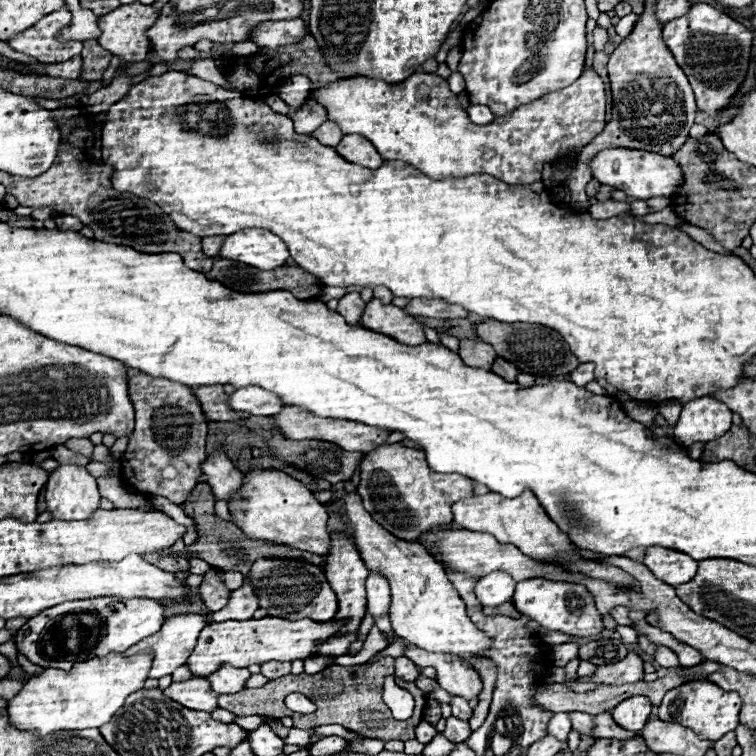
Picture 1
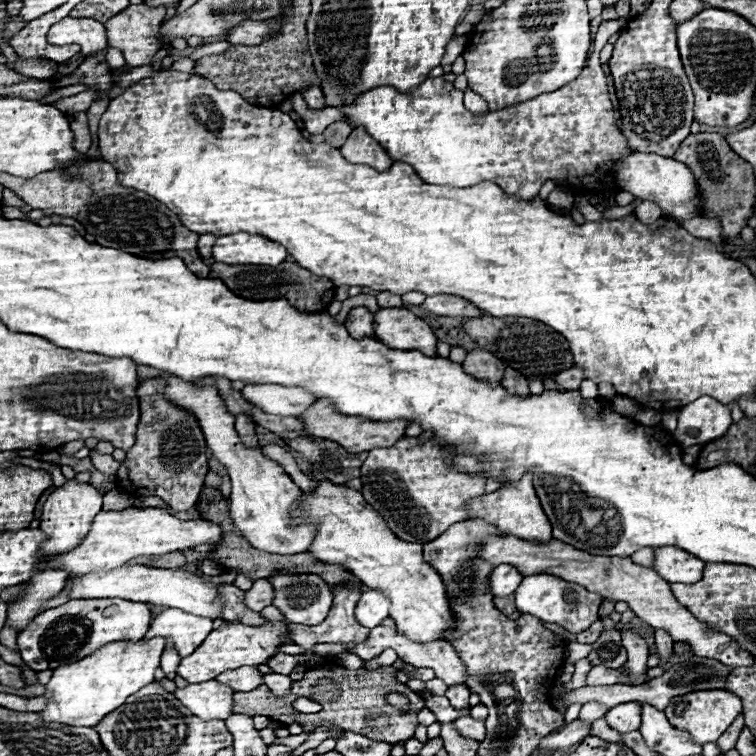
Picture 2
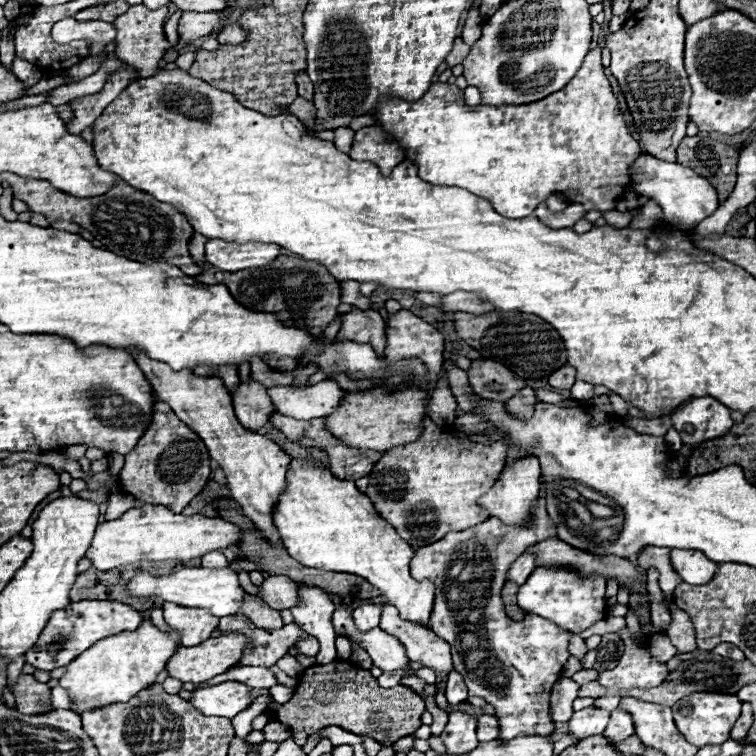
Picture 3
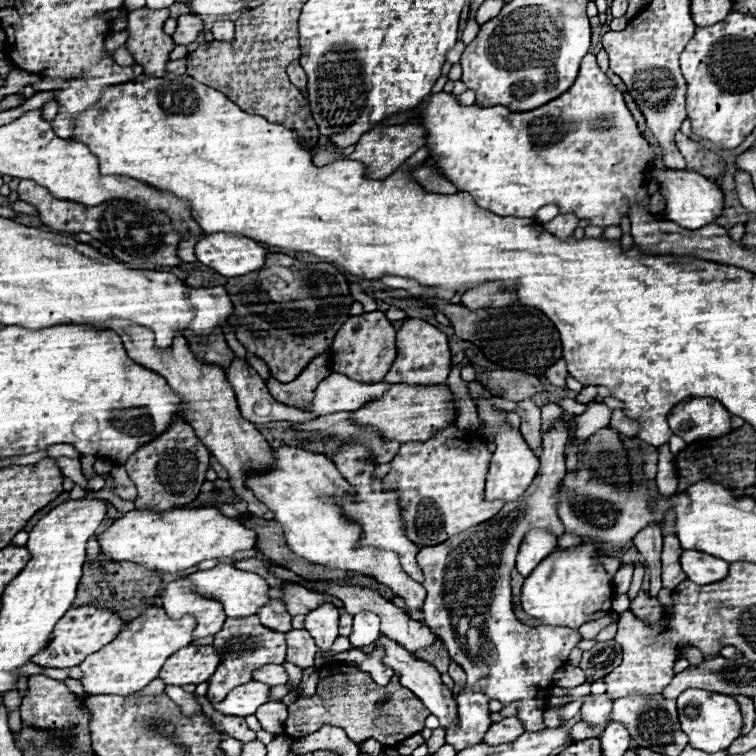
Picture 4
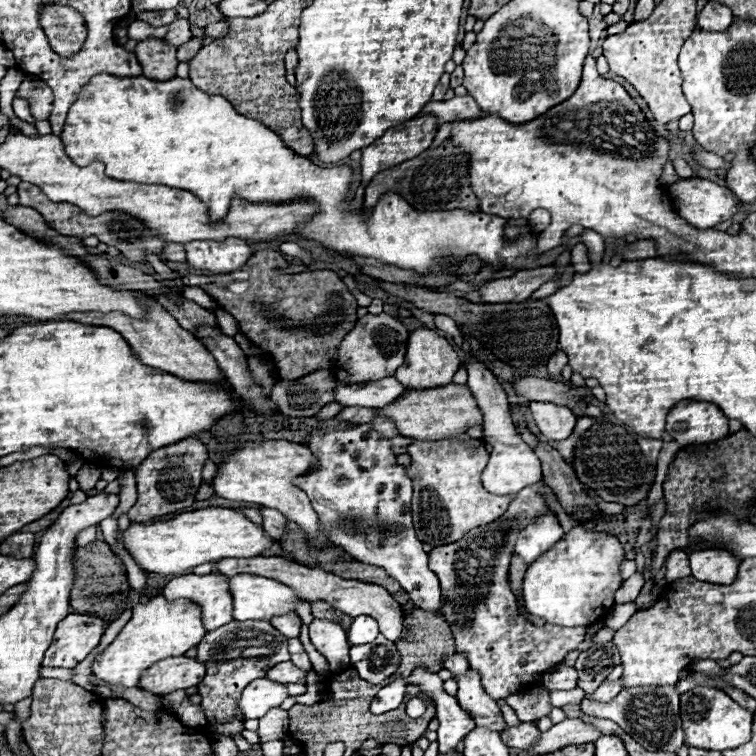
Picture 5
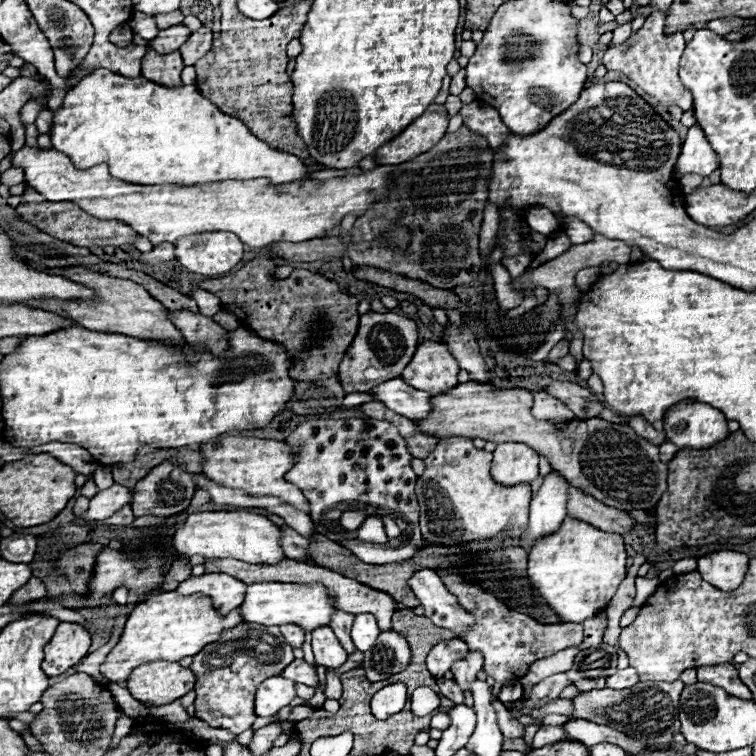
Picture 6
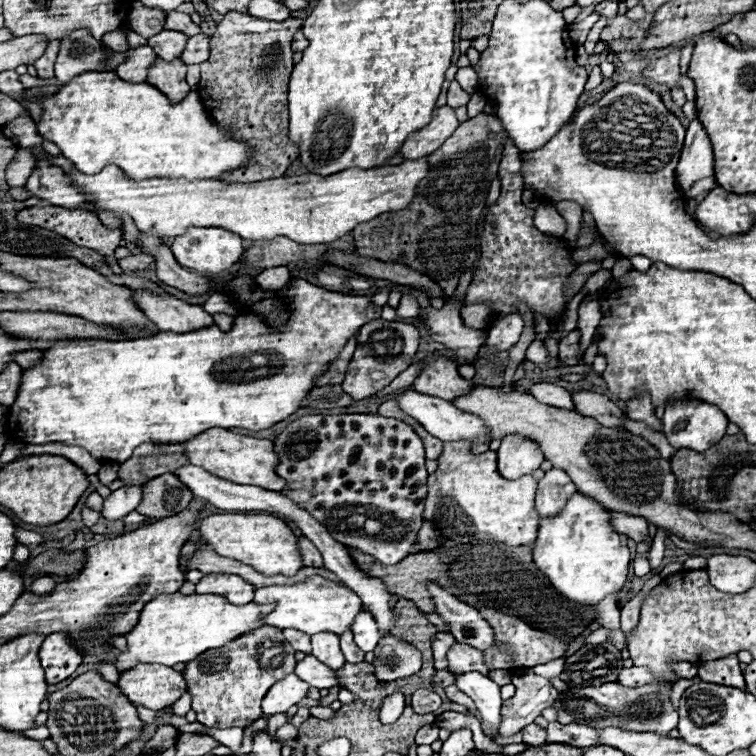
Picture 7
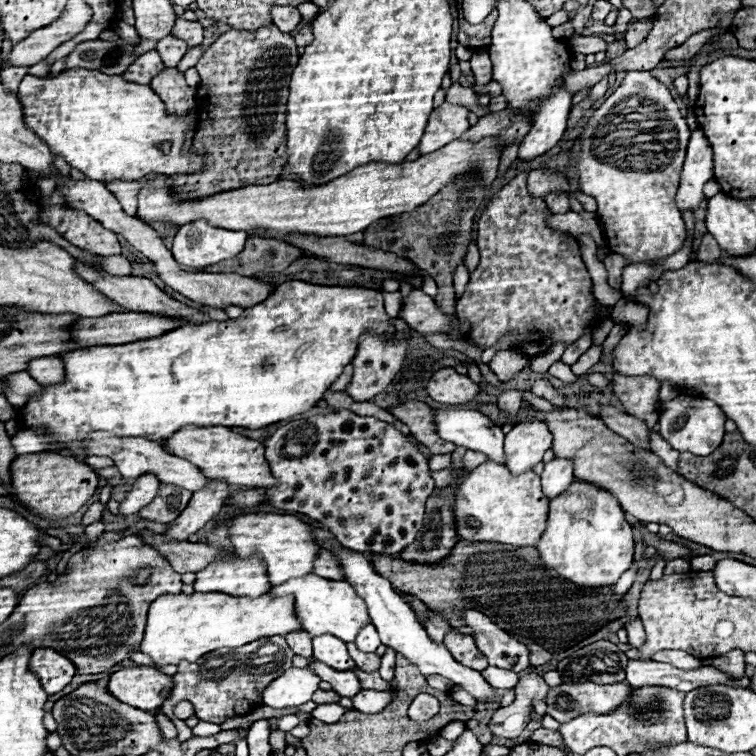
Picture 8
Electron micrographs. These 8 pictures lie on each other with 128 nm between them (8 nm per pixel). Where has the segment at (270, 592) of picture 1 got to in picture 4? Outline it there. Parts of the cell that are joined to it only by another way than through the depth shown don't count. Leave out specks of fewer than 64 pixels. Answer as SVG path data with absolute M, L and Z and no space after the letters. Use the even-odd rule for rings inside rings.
M328 602L310 610L304 618L304 628L310 632L310 636L316 640L318 648L324 654L332 648L332 642L338 638L338 618L338 608Z

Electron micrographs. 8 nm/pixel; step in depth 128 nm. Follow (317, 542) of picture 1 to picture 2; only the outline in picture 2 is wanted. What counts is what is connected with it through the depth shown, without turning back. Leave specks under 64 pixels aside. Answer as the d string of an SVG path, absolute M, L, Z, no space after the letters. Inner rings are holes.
M160 374L160 378L168 380L164 396L178 406L190 410L206 436L206 444L212 456L226 466L228 476L232 480L232 496L230 496L230 516L242 536L256 546L258 550L272 552L272 554L300 554L306 552L316 536L318 524L298 524L292 526L292 506L302 498L302 490L290 480L282 466L274 460L268 460L260 448L246 448L236 430L234 430L234 416L228 414L218 390L214 386L198 388L192 382L180 382L180 378L172 378L172 374Z

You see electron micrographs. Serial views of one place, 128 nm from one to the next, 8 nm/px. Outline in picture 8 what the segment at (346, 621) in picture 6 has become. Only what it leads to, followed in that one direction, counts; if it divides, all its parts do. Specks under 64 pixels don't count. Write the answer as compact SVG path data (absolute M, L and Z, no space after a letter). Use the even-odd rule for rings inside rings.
M348 642L346 646L348 646L350 658L356 662L356 666L358 666L360 670L364 670L364 672L374 672L374 670L380 668L380 658L378 658L376 654L364 654L364 652L360 652L354 642Z

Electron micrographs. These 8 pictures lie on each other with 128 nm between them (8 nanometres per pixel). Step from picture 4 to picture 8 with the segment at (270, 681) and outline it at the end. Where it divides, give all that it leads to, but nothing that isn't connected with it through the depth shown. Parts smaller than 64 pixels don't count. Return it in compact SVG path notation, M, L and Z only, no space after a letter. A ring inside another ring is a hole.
M312 660L308 664L308 668L320 676L320 680L324 682L330 682L332 684L332 690L338 692L340 696L354 696L360 692L360 682L358 682L358 676L348 670L348 672L340 672L340 670L332 670L330 666L326 666L324 662L318 662L318 660Z

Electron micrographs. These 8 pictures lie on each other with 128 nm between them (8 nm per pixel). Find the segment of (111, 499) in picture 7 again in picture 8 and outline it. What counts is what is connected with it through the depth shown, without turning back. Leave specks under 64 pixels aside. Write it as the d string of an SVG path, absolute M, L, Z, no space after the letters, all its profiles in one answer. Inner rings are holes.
M144 474L144 476L136 478L136 482L132 484L132 490L120 502L118 514L120 516L136 514L140 508L144 508L148 502L152 502L152 498L156 496L158 486L160 486L160 480L156 476L152 476L152 474Z

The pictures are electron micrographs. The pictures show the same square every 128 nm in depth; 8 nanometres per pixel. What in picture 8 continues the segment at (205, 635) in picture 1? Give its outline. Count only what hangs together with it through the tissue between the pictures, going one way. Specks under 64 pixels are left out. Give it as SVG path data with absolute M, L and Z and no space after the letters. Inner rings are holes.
M132 666L132 668L122 668L110 676L108 690L112 696L116 696L120 702L146 710L146 712L156 712L164 700L172 694L172 676L162 674L154 666Z

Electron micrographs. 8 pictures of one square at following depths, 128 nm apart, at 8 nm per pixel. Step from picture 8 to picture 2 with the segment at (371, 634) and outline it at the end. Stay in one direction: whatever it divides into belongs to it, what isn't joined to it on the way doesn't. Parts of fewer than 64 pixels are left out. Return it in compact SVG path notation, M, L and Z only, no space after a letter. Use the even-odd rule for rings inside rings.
M368 588L366 592L362 592L362 598L356 606L356 618L362 626L376 628L388 618L388 610L390 610L388 596L380 590Z

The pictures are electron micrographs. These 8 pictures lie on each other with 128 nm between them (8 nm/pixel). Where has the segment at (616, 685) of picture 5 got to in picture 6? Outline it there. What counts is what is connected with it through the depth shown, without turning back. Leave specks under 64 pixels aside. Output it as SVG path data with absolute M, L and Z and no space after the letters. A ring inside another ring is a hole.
M624 668L624 670L618 670L614 676L606 678L606 686L608 688L616 688L616 690L622 690L622 688L630 688L638 682L638 674L636 670L632 668Z

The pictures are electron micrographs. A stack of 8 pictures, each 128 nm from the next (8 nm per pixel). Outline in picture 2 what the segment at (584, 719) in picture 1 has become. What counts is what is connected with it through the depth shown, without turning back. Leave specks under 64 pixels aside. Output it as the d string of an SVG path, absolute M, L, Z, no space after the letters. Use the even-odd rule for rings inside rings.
M598 718L598 720L594 720L594 722L590 724L590 736L598 736L598 738L608 740L608 742L622 742L622 740L620 740L620 734L618 734L616 730L612 730L612 728L604 722L604 718Z

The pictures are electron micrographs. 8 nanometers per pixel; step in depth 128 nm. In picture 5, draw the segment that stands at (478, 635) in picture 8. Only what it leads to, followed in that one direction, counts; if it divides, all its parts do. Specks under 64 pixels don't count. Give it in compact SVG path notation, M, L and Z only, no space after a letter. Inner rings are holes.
M354 426L330 434L324 434L322 430L314 430L310 434L308 448L318 458L320 468L314 470L312 474L306 474L304 478L298 478L296 486L300 484L300 488L308 494L330 538L340 548L344 548L354 560L384 568L412 596L410 600L414 602L414 606L438 614L442 594L438 588L438 578L428 568L428 554L424 552L422 542L414 534L412 512L410 512L412 484L404 474L404 466L396 464L396 456L390 450L388 438L376 434L372 426Z

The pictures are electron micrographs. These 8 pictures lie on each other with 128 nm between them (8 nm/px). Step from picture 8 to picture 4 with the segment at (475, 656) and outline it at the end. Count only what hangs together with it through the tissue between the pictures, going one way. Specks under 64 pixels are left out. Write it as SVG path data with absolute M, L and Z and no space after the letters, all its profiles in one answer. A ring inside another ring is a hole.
M466 686L464 692L456 696L456 712L458 724L446 730L446 744L452 744L456 752L460 752L468 746L480 744L488 726L492 724L488 696Z

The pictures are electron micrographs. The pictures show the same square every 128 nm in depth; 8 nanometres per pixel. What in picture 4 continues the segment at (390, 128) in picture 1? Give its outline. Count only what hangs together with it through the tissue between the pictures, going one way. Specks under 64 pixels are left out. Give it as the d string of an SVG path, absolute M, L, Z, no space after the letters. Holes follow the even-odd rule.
M586 54L584 60L582 60L582 66L580 66L580 72L574 80L574 84L564 92L560 94L558 98L550 100L548 104L536 108L536 110L528 110L528 112L510 112L506 106L490 106L490 108L480 108L480 106L462 106L458 104L456 96L454 94L448 94L448 92L436 92L436 94L430 94L426 100L420 102L420 106L416 106L416 118L412 122L418 122L424 126L426 130L426 146L430 150L430 156L426 158L428 164L436 166L440 170L440 174L444 178L448 178L450 182L454 182L460 190L466 190L472 194L474 202L480 206L480 208L488 208L490 212L498 214L498 216L516 216L516 218L530 218L534 216L542 206L546 204L558 204L560 206L560 212L562 214L576 214L580 220L590 220L590 224L596 224L596 226L602 226L602 228L608 228L608 226L614 226L614 224L620 224L620 218L622 216L628 216L628 208L632 204L642 204L642 206L648 206L648 186L646 186L646 172L652 168L652 148L650 144L642 138L630 110L626 108L624 104L624 98L622 98L622 92L616 90L616 86L606 78L606 74L600 70L600 66L596 64L596 56L594 54Z

